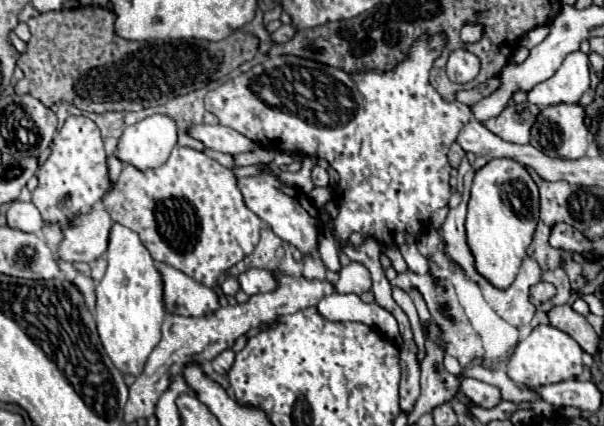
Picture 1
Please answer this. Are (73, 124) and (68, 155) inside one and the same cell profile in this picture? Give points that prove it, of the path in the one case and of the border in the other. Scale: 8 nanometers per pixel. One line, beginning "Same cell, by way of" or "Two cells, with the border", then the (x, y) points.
Same cell, by way of (70, 144), (65, 153)

